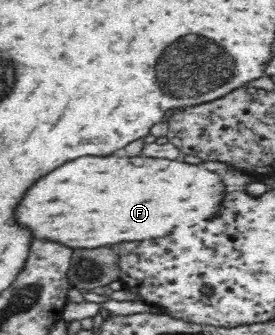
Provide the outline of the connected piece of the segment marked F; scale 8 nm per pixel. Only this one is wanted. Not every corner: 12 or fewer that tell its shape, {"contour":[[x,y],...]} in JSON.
{"contour":[[77,158],[21,202],[69,248],[161,238],[225,182],[167,158]]}

